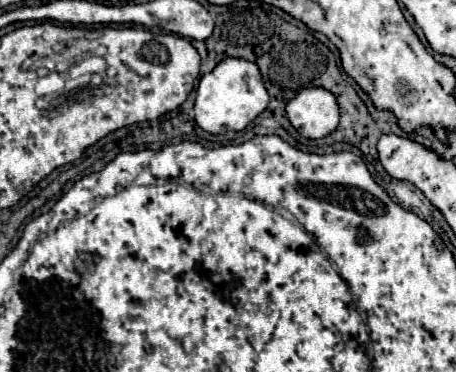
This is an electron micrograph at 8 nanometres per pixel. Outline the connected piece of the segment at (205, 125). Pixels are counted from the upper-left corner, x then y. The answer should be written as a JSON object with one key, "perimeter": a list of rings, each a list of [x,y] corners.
{"perimeter":[[[227,57],[217,67],[203,75],[197,87],[195,99],[195,121],[201,129],[209,133],[225,133],[225,131],[241,131],[245,129],[265,107],[269,105],[269,93],[263,85],[259,67],[247,59]]]}

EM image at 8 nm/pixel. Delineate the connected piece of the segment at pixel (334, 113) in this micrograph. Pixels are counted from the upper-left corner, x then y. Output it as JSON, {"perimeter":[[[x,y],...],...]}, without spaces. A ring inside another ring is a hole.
{"perimeter":[[[323,87],[301,89],[287,103],[287,117],[305,137],[319,139],[335,131],[339,123],[337,97]]]}

